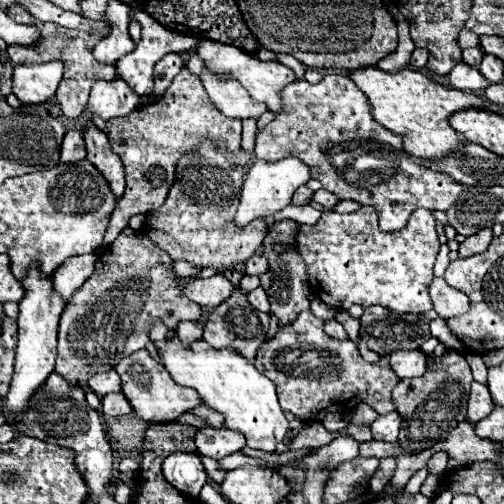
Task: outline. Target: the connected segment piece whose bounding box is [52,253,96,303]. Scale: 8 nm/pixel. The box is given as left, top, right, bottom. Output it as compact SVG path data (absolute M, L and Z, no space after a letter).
M94 253L66 259L66 263L62 263L62 267L58 267L58 271L52 275L54 293L58 293L64 299L64 303L68 303L74 291L78 291L84 285L84 281L92 275L94 263L96 263Z

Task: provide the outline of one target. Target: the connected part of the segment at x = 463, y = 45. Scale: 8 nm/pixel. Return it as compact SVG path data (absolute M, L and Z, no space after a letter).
M462 29L460 35L458 35L458 45L460 45L460 49L468 49L468 47L480 45L480 41L478 41L478 35L476 33L472 33L468 29Z

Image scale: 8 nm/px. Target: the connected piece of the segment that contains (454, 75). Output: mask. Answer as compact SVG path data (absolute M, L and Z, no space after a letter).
M456 63L456 67L448 73L450 85L462 91L478 91L478 89L486 89L490 83L482 77L482 73L474 67L466 67L466 63Z

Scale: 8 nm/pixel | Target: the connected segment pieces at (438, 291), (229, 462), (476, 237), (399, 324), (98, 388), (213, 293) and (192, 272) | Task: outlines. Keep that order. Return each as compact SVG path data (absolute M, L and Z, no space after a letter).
M436 277L432 279L430 287L430 299L434 303L434 311L442 317L442 319L450 319L456 315L464 315L470 307L470 299L466 299L466 295L454 287L450 287L444 279Z
M234 453L234 455L226 455L224 459L218 461L220 469L222 471L228 471L228 469L236 469L236 467L242 467L242 465L258 465L258 463L263 463L258 461L256 458L246 457L242 453Z
M486 227L486 229L482 229L482 231L478 231L478 233L470 235L470 237L466 237L466 241L460 243L458 253L460 253L460 257L468 257L468 255L474 255L474 253L482 253L482 251L488 249L490 241L492 241L492 229Z
M380 305L364 309L360 317L360 337L370 351L378 355L390 355L398 349L420 349L430 339L428 317L408 313L398 315Z
M114 369L110 371L102 371L102 373L96 373L90 381L88 381L90 389L98 395L98 397L104 397L108 393L114 393L114 391L120 391L120 377Z
M216 273L210 279L194 279L194 281L188 281L184 285L182 293L190 301L194 301L194 303L198 303L202 307L216 307L218 303L222 303L224 299L228 299L234 289L236 287L222 273Z
M174 261L174 271L178 277L192 280L198 276L202 267L194 267L191 263L186 261Z

